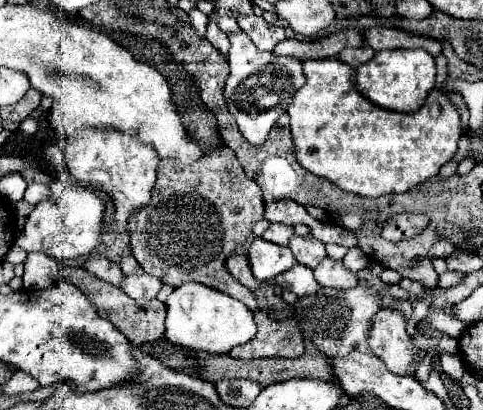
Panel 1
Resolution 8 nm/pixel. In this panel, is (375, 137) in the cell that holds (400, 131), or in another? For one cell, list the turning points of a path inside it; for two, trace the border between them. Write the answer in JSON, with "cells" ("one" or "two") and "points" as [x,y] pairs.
{"cells":"one","points":[[391,139]]}

